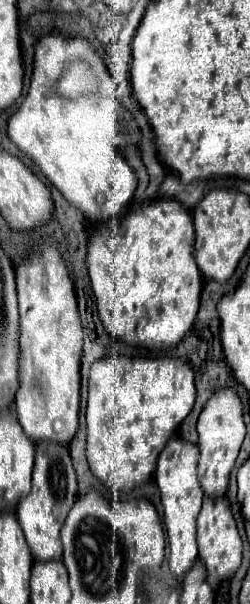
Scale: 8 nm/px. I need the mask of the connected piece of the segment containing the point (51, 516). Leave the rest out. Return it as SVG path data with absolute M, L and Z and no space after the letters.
M38 442L32 472L32 490L28 496L20 498L16 506L16 516L24 530L34 560L50 562L62 558L60 528L68 512L72 510L76 498L78 498L78 480L68 446L58 446L58 442Z

